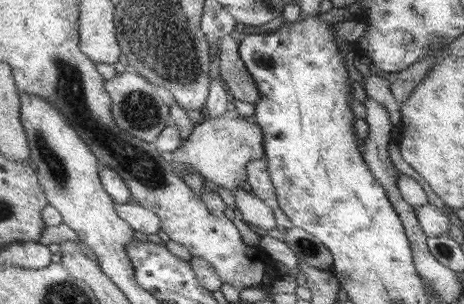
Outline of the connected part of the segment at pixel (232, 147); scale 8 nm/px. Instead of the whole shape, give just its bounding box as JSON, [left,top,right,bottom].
[173,113,266,194]

